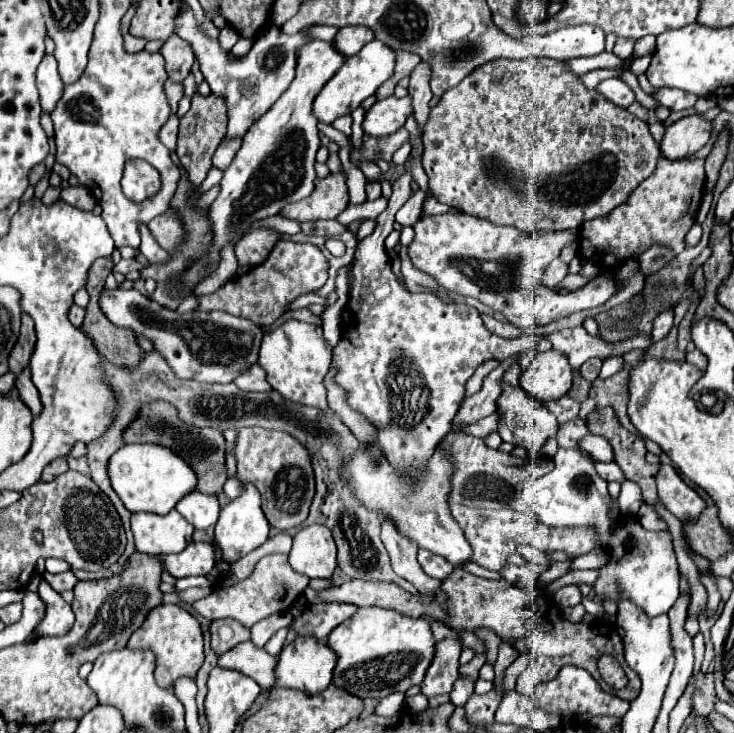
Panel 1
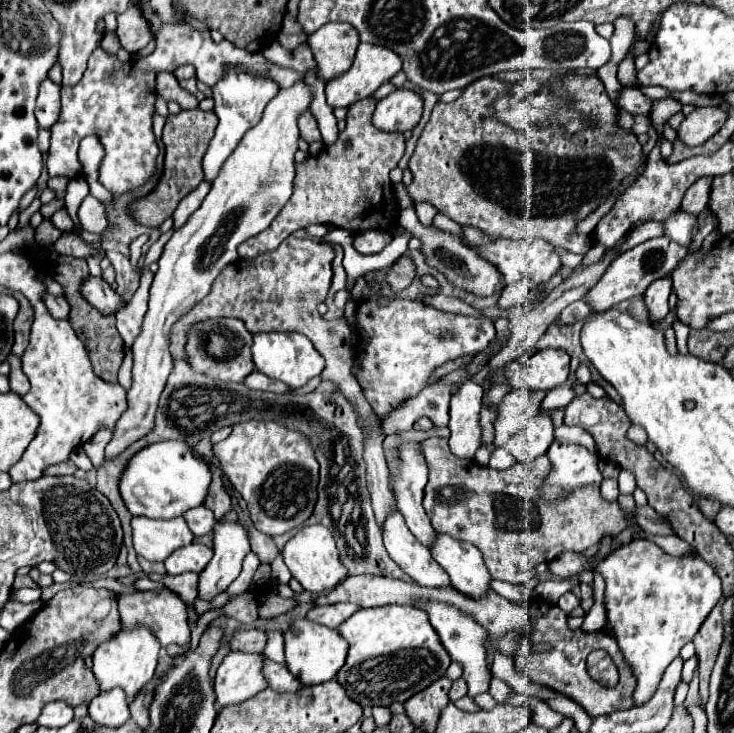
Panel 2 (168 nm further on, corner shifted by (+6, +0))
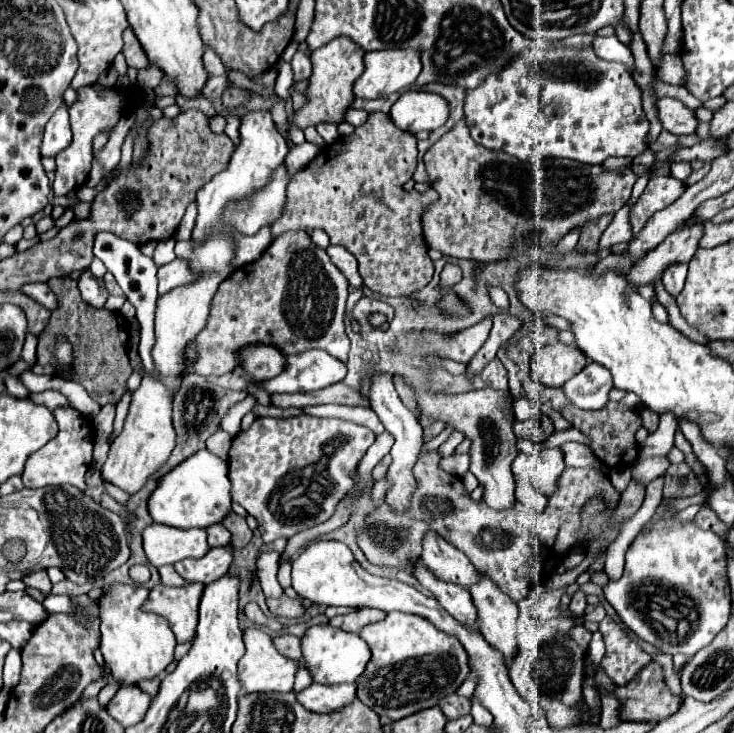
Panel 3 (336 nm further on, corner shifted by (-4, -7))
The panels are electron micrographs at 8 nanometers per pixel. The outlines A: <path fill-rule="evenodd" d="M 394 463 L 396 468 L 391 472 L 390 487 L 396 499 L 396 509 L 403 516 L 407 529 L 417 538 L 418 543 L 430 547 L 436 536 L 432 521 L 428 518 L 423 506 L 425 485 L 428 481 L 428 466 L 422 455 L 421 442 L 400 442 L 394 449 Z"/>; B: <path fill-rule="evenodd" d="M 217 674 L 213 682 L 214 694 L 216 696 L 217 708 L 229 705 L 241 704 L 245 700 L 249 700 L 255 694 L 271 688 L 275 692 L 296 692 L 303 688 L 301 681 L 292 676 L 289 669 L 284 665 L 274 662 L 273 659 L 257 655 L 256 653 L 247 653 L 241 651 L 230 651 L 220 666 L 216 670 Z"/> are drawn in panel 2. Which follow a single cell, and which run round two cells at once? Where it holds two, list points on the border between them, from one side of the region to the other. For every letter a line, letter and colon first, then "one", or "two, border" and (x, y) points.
A: one
B: two, border (263, 657), (261, 672), (268, 686)

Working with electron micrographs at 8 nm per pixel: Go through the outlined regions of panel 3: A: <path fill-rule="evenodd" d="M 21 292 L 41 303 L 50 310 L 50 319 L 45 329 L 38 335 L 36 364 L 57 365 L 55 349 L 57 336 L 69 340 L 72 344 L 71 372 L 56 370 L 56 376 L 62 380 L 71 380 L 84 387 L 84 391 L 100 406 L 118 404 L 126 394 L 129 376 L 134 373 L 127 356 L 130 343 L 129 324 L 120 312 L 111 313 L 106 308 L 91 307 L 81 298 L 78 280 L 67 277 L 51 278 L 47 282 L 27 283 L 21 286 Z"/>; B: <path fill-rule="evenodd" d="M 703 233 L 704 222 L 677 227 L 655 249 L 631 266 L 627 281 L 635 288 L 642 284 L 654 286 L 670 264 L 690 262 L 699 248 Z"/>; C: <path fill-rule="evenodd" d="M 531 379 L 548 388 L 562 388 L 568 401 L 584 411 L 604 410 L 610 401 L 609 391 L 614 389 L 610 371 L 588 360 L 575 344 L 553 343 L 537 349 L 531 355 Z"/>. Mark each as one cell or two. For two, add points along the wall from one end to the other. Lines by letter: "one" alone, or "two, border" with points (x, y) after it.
A: two, border (46, 282), (46, 285), (56, 298), (56, 305), (50, 310)
B: one
C: two, border (588, 360), (584, 367), (561, 387)

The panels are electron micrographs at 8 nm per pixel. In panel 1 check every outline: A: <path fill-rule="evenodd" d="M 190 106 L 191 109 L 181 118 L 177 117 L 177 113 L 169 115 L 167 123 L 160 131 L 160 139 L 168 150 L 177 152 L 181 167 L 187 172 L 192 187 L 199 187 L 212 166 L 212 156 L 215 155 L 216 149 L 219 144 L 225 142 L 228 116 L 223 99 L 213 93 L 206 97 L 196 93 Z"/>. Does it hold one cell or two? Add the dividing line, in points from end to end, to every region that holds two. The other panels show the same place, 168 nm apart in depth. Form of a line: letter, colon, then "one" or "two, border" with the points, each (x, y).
A: two, border (180, 118), (175, 141), (176, 150)

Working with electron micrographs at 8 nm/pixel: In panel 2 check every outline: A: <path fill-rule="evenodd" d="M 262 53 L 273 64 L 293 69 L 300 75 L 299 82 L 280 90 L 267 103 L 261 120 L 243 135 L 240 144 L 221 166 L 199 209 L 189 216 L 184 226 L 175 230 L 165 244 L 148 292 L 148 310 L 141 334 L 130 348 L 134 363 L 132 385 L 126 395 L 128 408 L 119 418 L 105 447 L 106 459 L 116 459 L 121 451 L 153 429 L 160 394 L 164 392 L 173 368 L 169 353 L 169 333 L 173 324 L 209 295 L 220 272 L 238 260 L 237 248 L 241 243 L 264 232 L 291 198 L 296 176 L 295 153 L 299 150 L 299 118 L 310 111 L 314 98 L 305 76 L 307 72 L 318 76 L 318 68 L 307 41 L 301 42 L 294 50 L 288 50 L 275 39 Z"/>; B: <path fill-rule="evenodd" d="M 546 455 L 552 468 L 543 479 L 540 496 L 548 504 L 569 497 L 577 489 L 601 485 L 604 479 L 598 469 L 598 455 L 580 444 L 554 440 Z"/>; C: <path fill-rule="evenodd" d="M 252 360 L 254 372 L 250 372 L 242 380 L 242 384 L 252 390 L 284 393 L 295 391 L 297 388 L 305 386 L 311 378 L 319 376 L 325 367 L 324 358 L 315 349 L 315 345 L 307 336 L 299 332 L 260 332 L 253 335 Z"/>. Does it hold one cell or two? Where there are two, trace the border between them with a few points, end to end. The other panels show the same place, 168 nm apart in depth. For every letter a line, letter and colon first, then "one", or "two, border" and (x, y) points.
A: one
B: one
C: two, border (254, 370), (256, 369), (273, 379), (282, 381), (289, 390)

